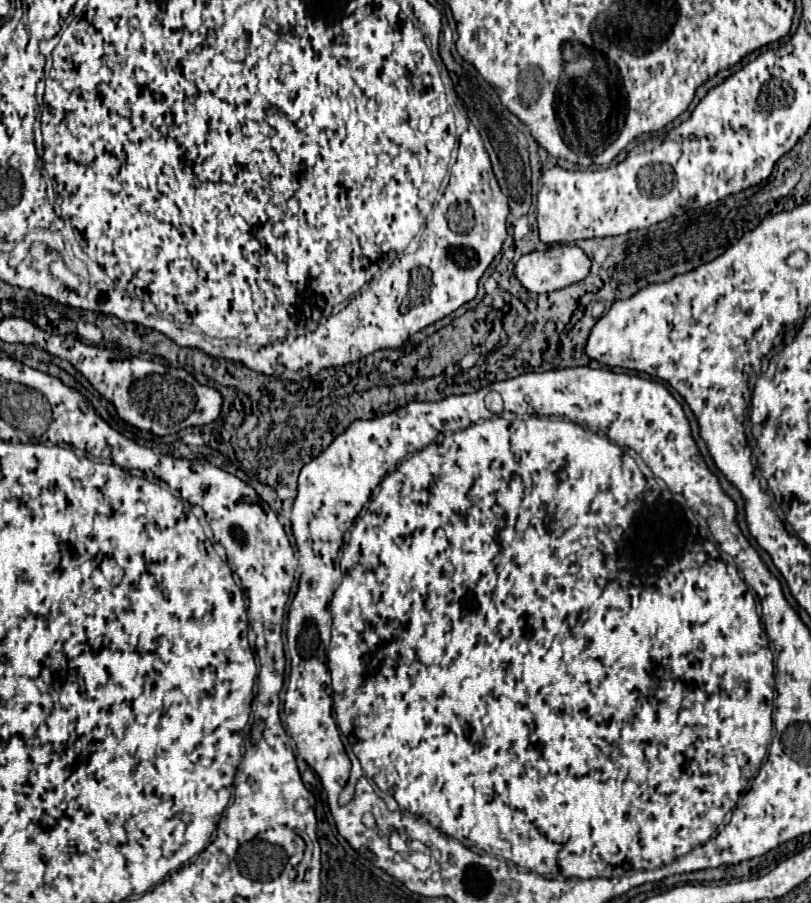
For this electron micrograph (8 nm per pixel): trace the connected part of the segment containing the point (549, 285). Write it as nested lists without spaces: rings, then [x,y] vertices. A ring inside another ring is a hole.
[[[554,245],[546,251],[532,251],[528,255],[522,255],[516,263],[516,277],[532,293],[548,293],[556,289],[564,289],[572,283],[582,281],[590,271],[590,261],[584,255],[584,251],[576,245]]]

